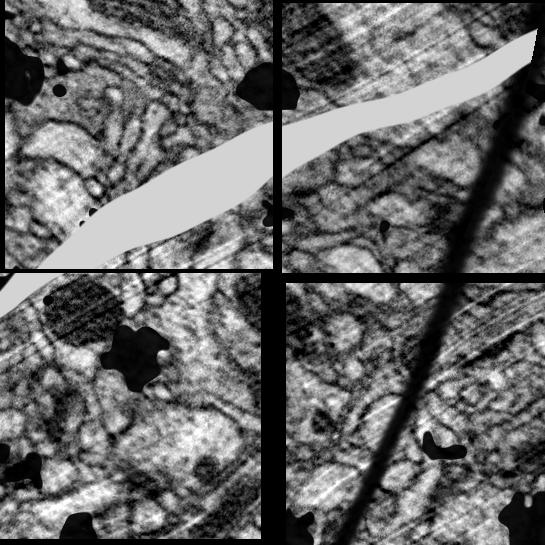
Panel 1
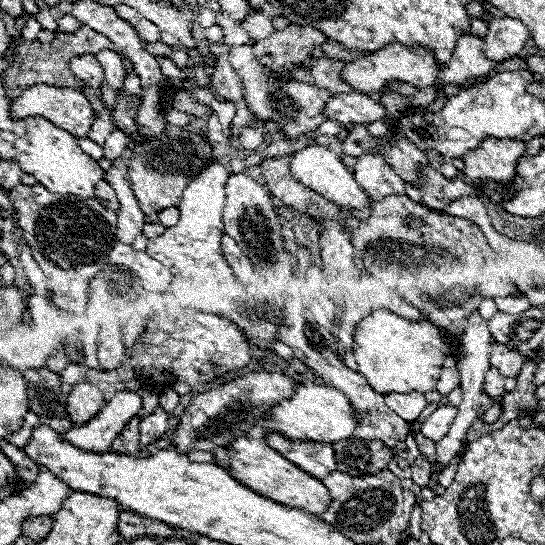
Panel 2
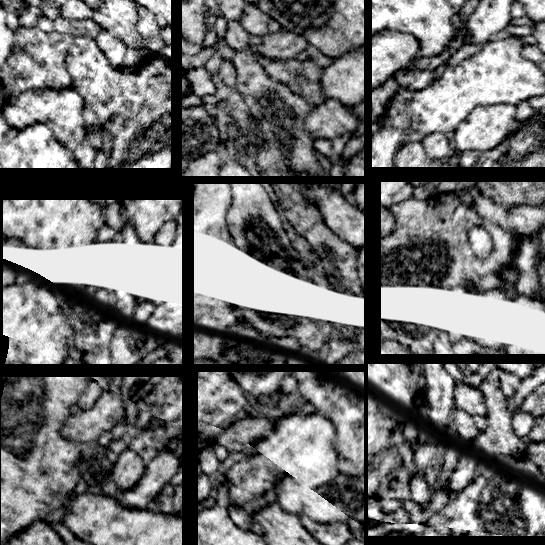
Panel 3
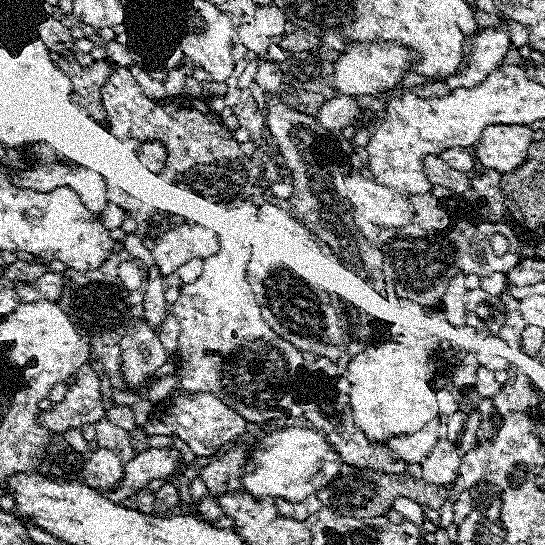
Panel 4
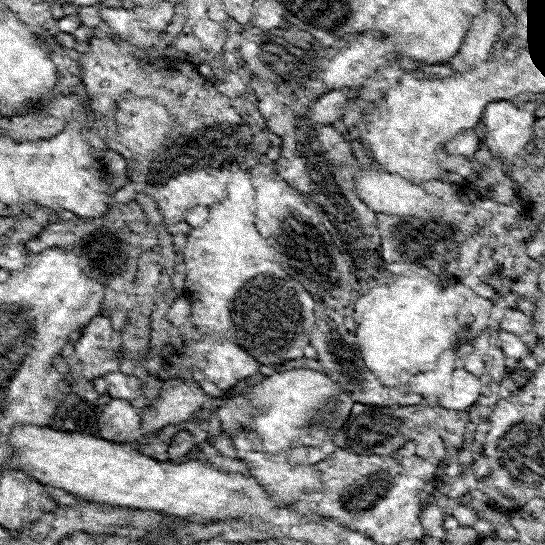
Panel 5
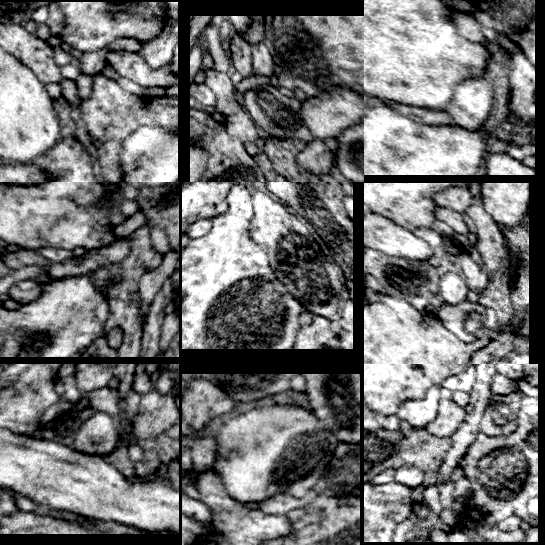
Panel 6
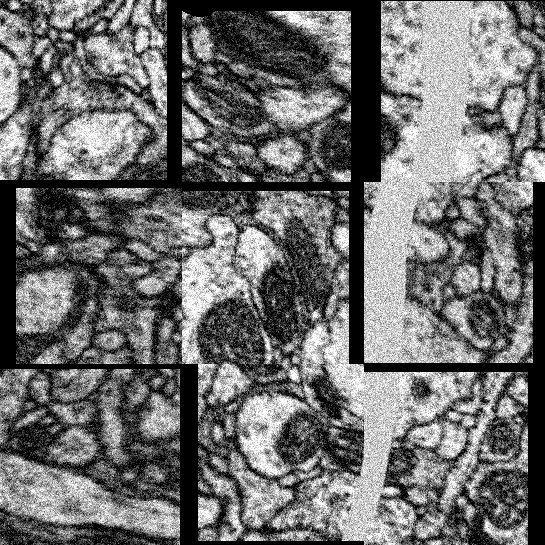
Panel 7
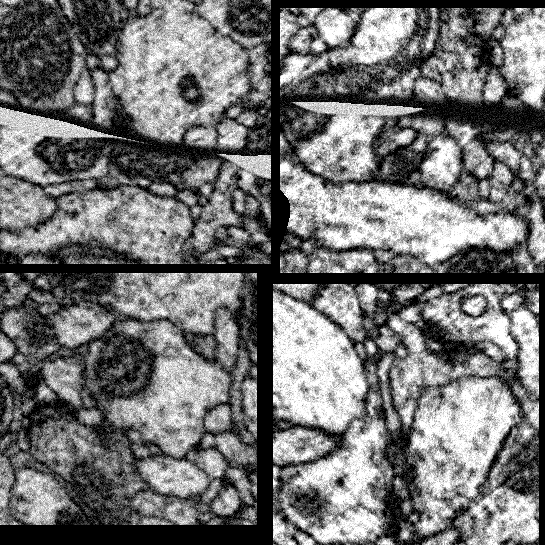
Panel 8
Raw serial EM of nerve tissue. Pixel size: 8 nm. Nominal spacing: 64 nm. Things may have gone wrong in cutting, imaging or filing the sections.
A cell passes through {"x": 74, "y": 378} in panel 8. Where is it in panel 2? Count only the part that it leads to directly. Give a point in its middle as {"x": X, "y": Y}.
{"x": 352, "y": 107}

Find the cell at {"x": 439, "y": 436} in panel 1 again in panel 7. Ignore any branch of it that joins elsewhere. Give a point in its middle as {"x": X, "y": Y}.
{"x": 507, "y": 408}

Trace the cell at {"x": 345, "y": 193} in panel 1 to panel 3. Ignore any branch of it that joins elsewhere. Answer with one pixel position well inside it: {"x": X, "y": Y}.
{"x": 287, "y": 144}

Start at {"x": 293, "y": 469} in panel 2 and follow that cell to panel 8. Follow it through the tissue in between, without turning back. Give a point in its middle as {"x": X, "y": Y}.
{"x": 18, "y": 204}

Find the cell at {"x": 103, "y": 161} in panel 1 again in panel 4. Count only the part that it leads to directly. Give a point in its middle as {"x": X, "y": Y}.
{"x": 85, "y": 179}

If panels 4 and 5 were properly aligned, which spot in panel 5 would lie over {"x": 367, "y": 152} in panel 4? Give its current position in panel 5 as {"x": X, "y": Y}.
{"x": 368, "y": 141}

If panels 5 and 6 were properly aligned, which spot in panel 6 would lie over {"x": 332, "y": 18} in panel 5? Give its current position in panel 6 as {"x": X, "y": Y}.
{"x": 310, "y": 69}

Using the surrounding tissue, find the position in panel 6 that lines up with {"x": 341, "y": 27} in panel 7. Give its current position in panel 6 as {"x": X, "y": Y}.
{"x": 340, "y": 32}

